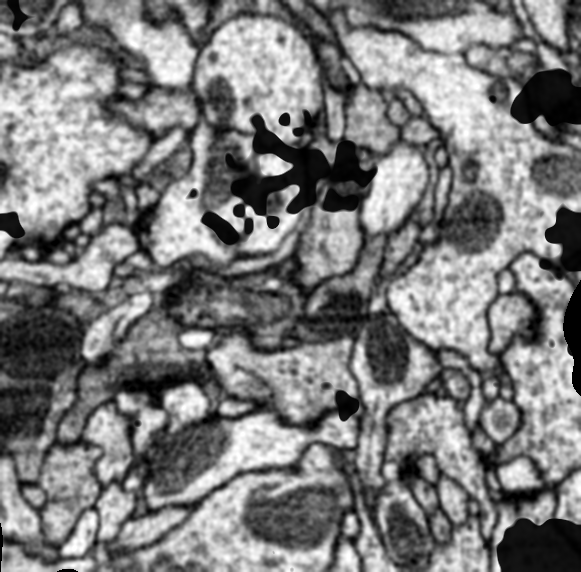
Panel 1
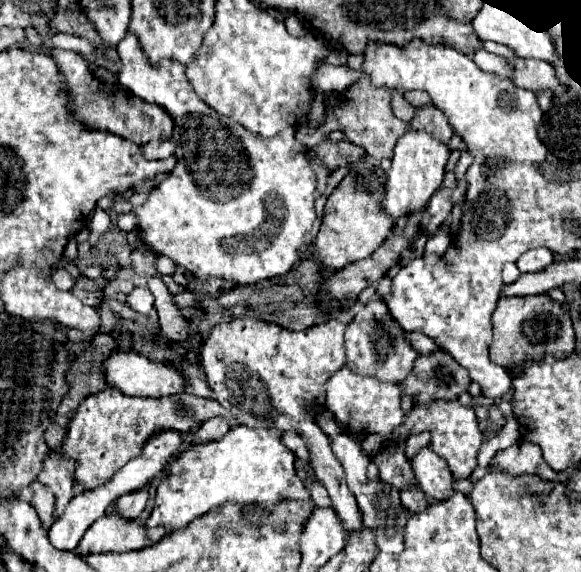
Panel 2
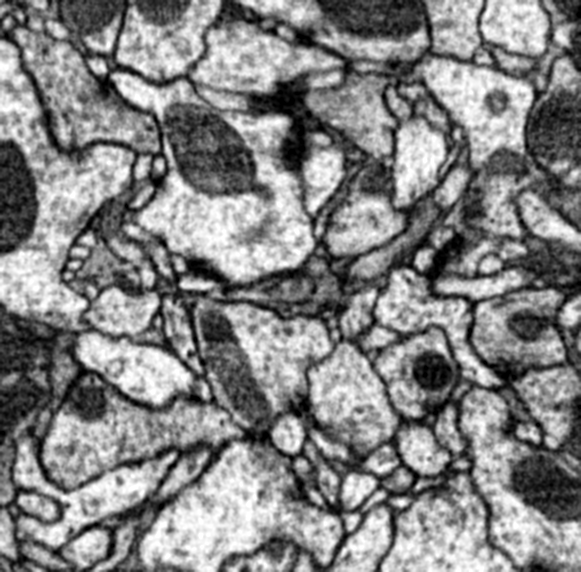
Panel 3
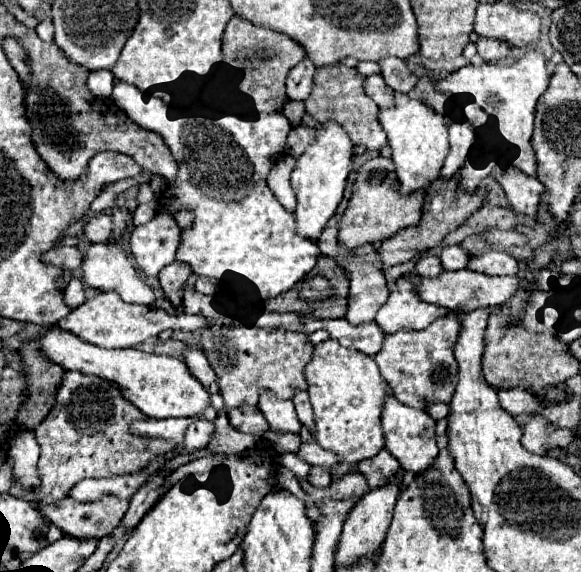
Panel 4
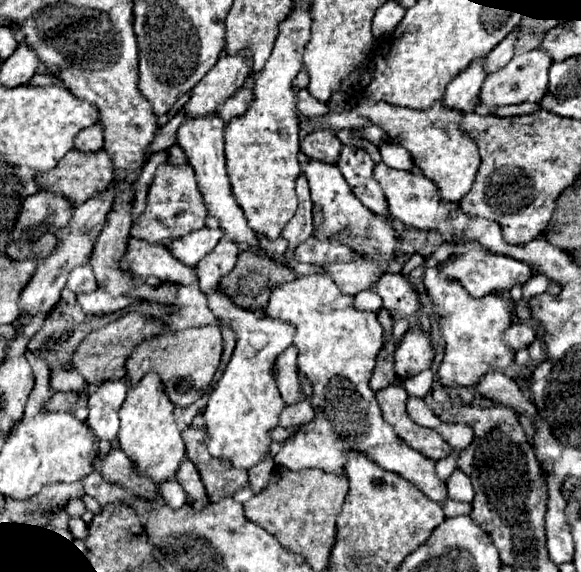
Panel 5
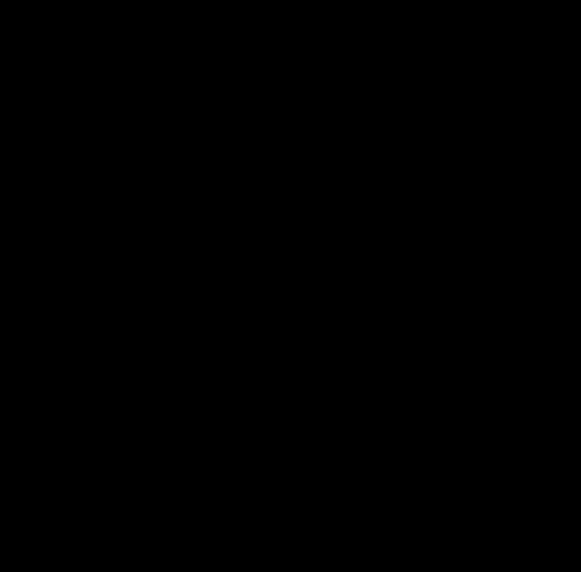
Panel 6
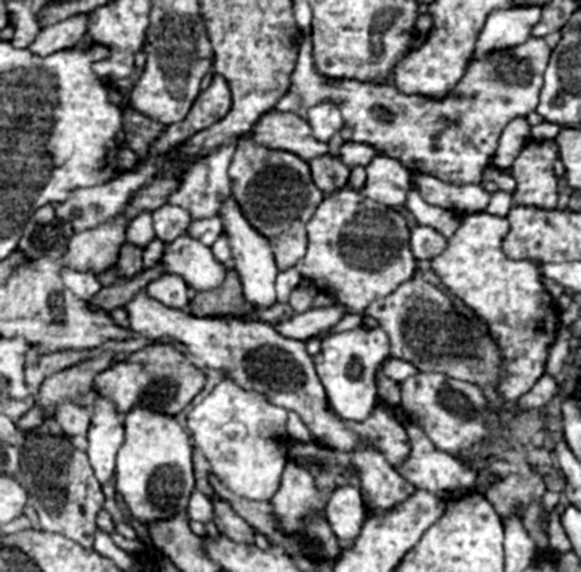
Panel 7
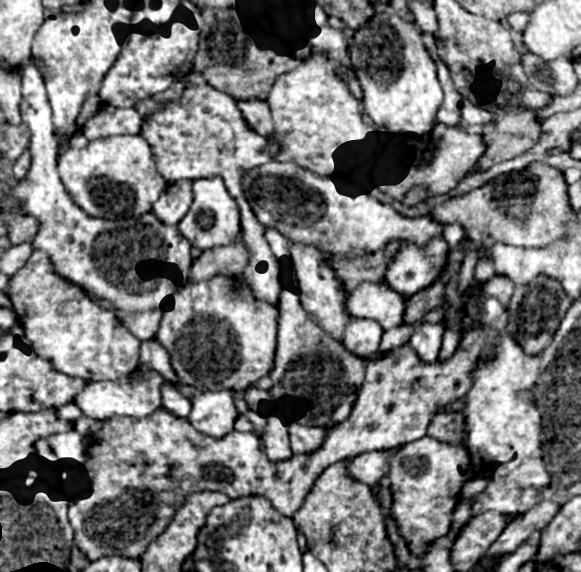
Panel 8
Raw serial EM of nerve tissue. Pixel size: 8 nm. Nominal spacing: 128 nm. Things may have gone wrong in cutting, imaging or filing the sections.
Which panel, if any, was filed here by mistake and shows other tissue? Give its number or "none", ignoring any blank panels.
none

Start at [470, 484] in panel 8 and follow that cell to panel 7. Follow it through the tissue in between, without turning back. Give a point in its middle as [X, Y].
[120, 25]

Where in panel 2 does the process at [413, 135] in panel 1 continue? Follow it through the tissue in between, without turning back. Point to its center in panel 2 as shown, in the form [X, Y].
[428, 119]

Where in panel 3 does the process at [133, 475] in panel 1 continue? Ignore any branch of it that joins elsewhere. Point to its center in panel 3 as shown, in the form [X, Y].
[124, 535]

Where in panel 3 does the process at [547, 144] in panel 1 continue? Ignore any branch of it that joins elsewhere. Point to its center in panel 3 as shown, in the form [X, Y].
[494, 109]

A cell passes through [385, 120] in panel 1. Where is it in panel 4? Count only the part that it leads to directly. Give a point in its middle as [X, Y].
[339, 94]

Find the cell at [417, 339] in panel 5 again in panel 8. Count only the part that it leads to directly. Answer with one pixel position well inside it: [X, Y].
[176, 198]

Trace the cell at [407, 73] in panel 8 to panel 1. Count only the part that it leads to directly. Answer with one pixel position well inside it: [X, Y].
[397, 182]

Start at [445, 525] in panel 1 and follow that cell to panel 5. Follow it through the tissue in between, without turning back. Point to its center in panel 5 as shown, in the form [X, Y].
[238, 102]

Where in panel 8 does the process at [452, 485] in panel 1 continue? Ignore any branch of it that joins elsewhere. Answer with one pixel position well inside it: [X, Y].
[325, 302]

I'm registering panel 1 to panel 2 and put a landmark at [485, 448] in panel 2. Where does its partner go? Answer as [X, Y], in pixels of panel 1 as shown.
[487, 452]

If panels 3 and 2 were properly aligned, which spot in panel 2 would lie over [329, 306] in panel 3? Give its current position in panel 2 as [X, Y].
[336, 310]

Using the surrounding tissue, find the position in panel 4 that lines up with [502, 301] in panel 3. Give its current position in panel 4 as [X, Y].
[517, 305]

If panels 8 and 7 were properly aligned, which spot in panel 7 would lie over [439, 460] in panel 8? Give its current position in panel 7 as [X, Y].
[160, 102]

